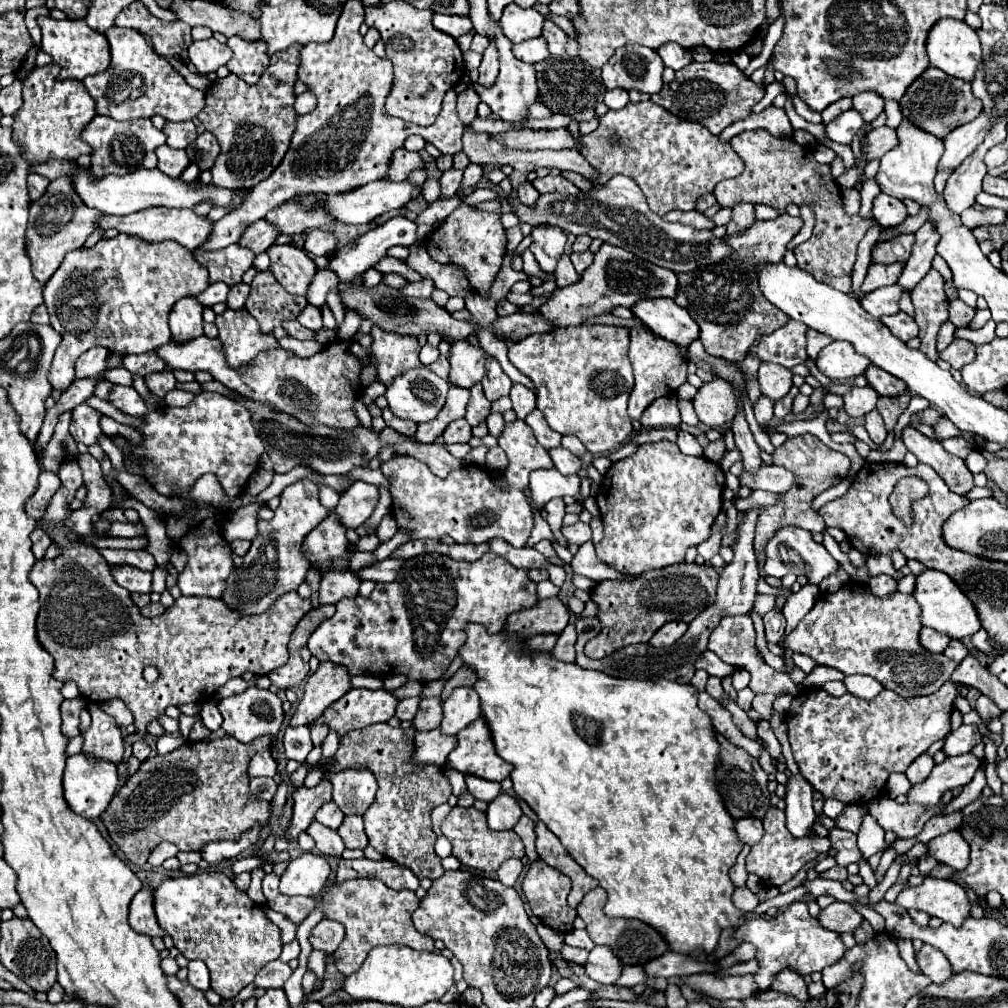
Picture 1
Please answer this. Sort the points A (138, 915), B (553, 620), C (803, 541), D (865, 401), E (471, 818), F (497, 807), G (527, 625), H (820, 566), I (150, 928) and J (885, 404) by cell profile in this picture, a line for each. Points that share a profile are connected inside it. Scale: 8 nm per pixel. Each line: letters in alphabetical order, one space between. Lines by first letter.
A I
B G
C H
D
E
F
J

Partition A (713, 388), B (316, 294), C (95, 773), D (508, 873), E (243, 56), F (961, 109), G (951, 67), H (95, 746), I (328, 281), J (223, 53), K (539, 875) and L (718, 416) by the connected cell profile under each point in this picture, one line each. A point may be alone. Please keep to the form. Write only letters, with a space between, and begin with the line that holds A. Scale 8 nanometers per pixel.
A L
B I
C
D
E
F
G
H
J
K

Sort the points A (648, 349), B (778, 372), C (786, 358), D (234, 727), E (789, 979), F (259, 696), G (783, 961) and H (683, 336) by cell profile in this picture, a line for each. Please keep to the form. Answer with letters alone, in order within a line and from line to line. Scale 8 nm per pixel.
A
B
C
D F
E
G
H

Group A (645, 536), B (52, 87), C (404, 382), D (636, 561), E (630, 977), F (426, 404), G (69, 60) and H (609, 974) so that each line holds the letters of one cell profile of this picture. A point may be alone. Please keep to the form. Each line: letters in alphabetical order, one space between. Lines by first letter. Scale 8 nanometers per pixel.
A D
B
C F
E
G
H

